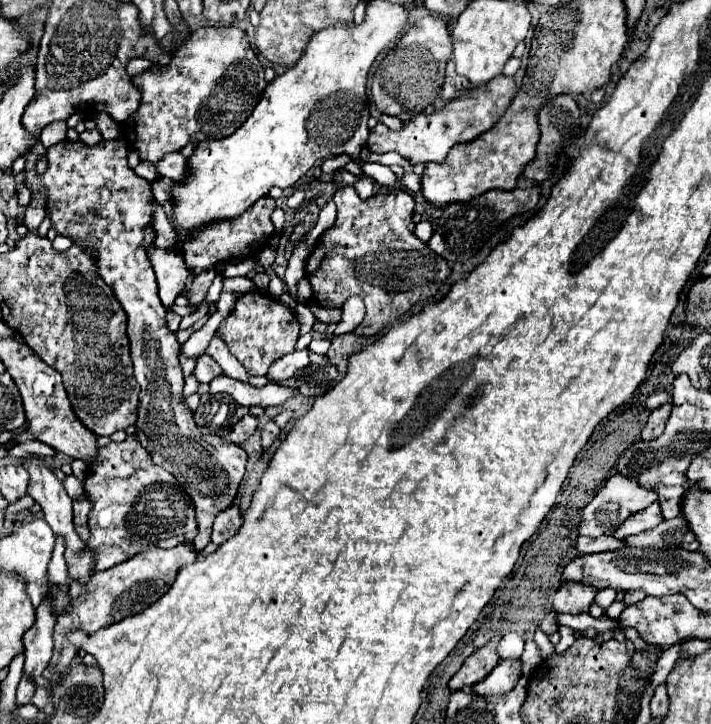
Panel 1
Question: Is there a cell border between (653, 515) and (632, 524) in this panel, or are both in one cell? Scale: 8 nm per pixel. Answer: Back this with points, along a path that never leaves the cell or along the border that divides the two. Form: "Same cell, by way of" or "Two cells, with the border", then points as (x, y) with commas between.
Same cell, by way of (643, 523)

